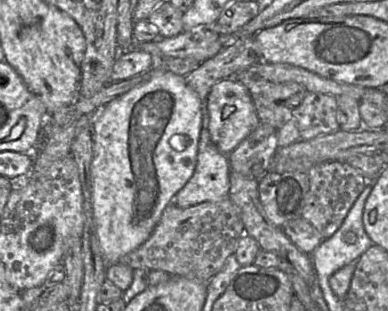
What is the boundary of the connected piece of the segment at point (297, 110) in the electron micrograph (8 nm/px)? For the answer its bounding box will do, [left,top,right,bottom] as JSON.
[292,91,338,140]

